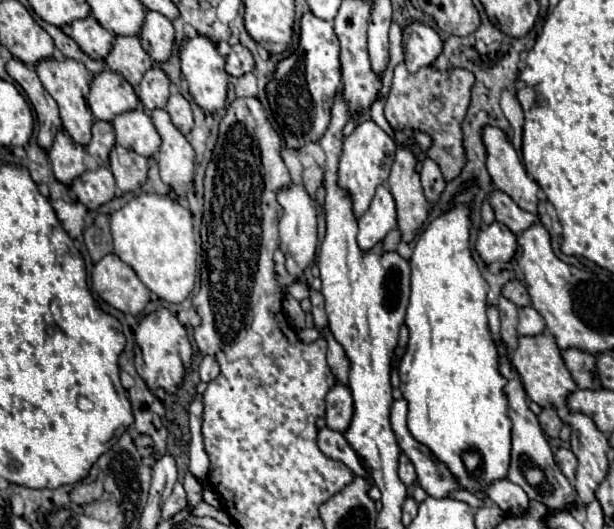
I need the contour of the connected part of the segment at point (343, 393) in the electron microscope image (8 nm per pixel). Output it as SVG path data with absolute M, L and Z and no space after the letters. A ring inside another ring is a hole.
M335 384L327 392L325 400L327 400L327 426L337 432L345 432L353 416L351 390L345 384Z

